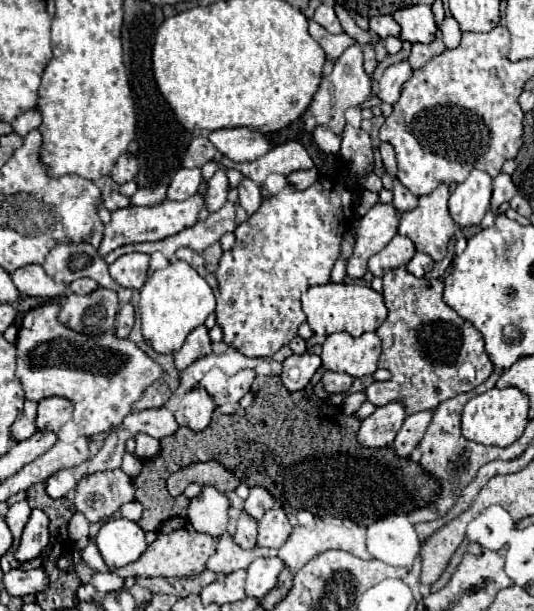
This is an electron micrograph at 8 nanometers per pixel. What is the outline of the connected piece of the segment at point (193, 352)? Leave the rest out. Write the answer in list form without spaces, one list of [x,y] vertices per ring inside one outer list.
[[[201,324],[187,336],[183,348],[175,354],[175,366],[177,366],[177,370],[185,370],[185,366],[189,366],[189,362],[193,362],[193,358],[201,358],[209,352],[211,352],[209,330],[205,328],[205,324]]]

